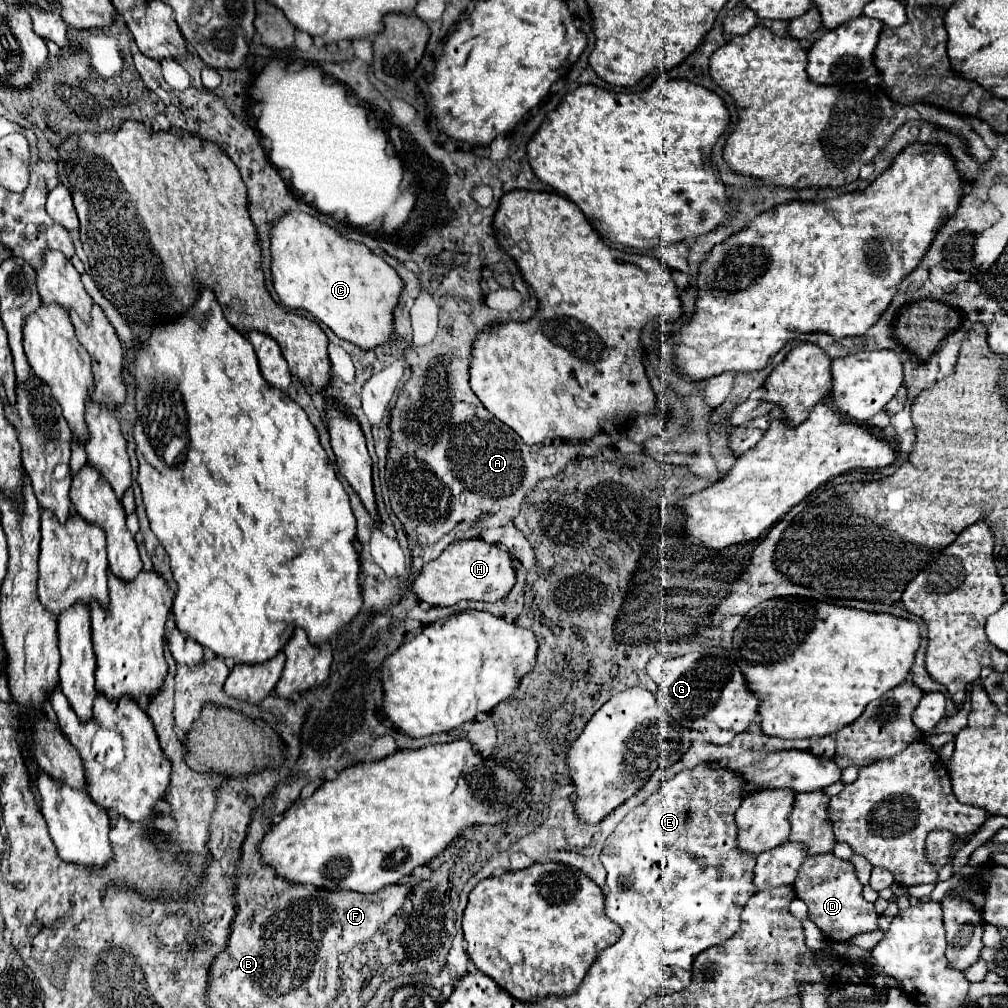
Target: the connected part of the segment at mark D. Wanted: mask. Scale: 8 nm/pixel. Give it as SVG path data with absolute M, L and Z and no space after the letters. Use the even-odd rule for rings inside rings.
M821 854L807 858L799 868L797 880L793 882L797 898L801 898L809 908L809 918L817 924L827 940L843 942L861 932L873 932L877 928L879 914L875 906L861 896L861 882L849 860L835 858L833 854Z

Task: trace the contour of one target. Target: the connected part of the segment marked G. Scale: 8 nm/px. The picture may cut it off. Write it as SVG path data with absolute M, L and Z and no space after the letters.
M711 648L679 658L657 656L647 664L649 676L657 682L657 702L683 728L699 730L711 744L729 744L757 718L759 700L747 690L745 678L727 650Z

